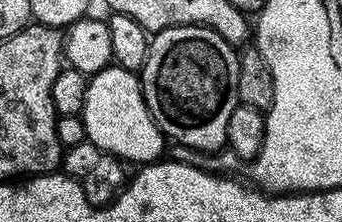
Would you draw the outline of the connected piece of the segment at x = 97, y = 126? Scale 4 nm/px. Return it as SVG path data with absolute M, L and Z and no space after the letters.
M112 64L88 81L91 82L87 85L81 110L87 141L95 144L100 154L110 155L123 163L154 163L160 160L164 156L165 134L160 131L143 97L142 80L132 70Z

